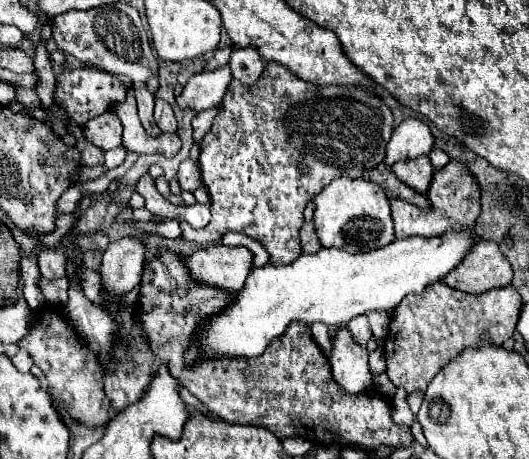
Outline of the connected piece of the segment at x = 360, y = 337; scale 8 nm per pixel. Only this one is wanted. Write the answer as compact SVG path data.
M366 316L352 318L352 322L348 322L348 330L352 332L354 340L356 340L360 346L366 346L366 342L368 342L370 336L372 336L372 330L370 330L370 324L368 324L368 318L366 318Z

